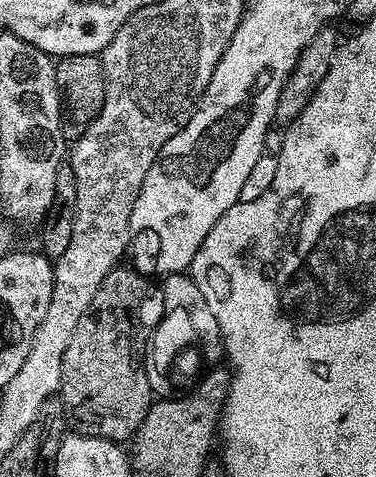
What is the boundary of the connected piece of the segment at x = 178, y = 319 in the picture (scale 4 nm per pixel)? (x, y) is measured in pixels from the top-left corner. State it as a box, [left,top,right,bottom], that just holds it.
[144,273,224,395]

